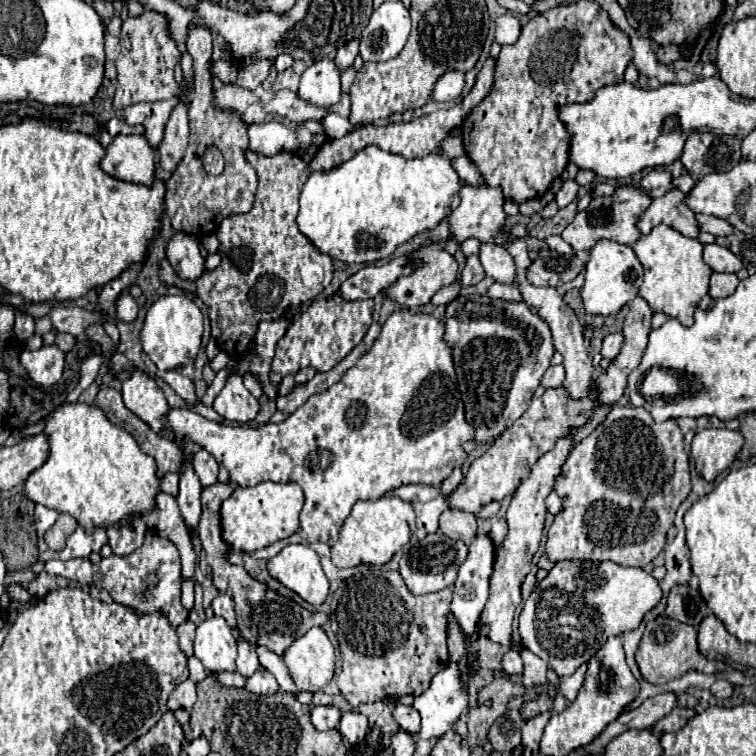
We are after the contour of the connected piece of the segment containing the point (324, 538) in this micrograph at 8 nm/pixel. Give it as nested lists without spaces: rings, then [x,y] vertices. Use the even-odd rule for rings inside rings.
[[[400,310],[394,312],[382,326],[380,336],[374,340],[372,348],[360,356],[360,360],[328,390],[318,392],[314,396],[310,396],[306,400],[304,406],[300,406],[296,412],[292,412],[284,422],[280,424],[264,424],[264,426],[242,426],[242,424],[218,424],[218,422],[210,422],[206,418],[202,418],[200,414],[192,412],[192,410],[184,410],[184,408],[174,408],[168,414],[168,428],[178,436],[178,438],[188,438],[194,440],[196,444],[200,444],[202,448],[206,448],[218,462],[222,462],[228,472],[230,472],[230,482],[238,484],[238,486],[256,486],[260,482],[280,482],[280,484],[288,484],[294,482],[302,488],[302,492],[306,494],[306,502],[300,514],[300,532],[308,542],[328,542],[330,538],[334,538],[338,534],[338,530],[342,528],[346,516],[350,514],[352,506],[356,500],[378,500],[380,496],[384,496],[386,492],[404,486],[404,484],[436,484],[442,482],[444,478],[450,476],[454,466],[462,466],[466,452],[462,450],[462,444],[466,440],[472,440],[472,426],[468,426],[468,422],[464,420],[464,404],[460,400],[460,392],[456,386],[456,370],[454,370],[454,362],[452,362],[452,348],[444,342],[444,324],[434,318],[432,314],[410,314],[408,310]]]

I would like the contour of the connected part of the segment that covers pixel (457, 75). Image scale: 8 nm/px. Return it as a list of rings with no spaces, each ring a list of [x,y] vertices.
[[[446,72],[438,78],[438,82],[434,84],[434,92],[432,92],[432,100],[436,102],[448,102],[448,100],[456,100],[464,90],[464,74],[462,72]]]

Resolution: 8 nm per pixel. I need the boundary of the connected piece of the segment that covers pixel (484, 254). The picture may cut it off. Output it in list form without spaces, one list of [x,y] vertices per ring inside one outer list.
[[[484,242],[480,246],[480,262],[484,264],[486,276],[494,278],[496,282],[514,282],[516,278],[516,264],[514,258],[510,256],[510,252],[506,250],[506,246],[502,244],[490,244]]]

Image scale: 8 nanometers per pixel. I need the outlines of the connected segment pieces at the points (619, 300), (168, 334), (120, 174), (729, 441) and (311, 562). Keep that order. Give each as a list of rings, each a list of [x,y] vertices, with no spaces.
[[[598,240],[590,248],[590,258],[586,262],[586,280],[580,288],[584,308],[590,314],[600,316],[614,316],[620,312],[620,308],[638,296],[640,282],[642,282],[642,264],[638,262],[634,250],[626,244],[618,244],[612,240]]]
[[[184,294],[160,296],[150,310],[140,332],[140,342],[148,358],[158,366],[158,370],[172,370],[194,362],[200,342],[202,342],[202,312],[200,308]]]
[[[118,134],[106,148],[100,168],[116,180],[152,186],[154,184],[154,152],[140,134]]]
[[[704,428],[696,430],[690,456],[696,462],[696,472],[704,480],[712,482],[720,472],[730,468],[738,450],[744,444],[744,436],[738,430],[728,428]]]
[[[288,544],[268,560],[268,574],[296,592],[312,606],[320,606],[328,596],[328,578],[322,572],[318,554],[304,544]]]

